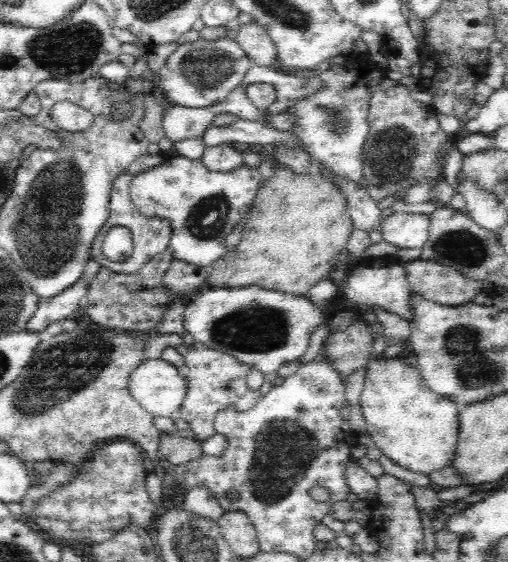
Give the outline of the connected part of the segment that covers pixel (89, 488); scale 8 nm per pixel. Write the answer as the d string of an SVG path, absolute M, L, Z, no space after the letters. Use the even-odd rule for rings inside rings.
M125 439L97 447L83 459L75 478L60 484L33 504L37 527L51 533L53 539L77 541L96 546L113 539L125 526L135 526L153 536L153 525L159 513L145 489L148 473L143 465L145 458L136 443Z

